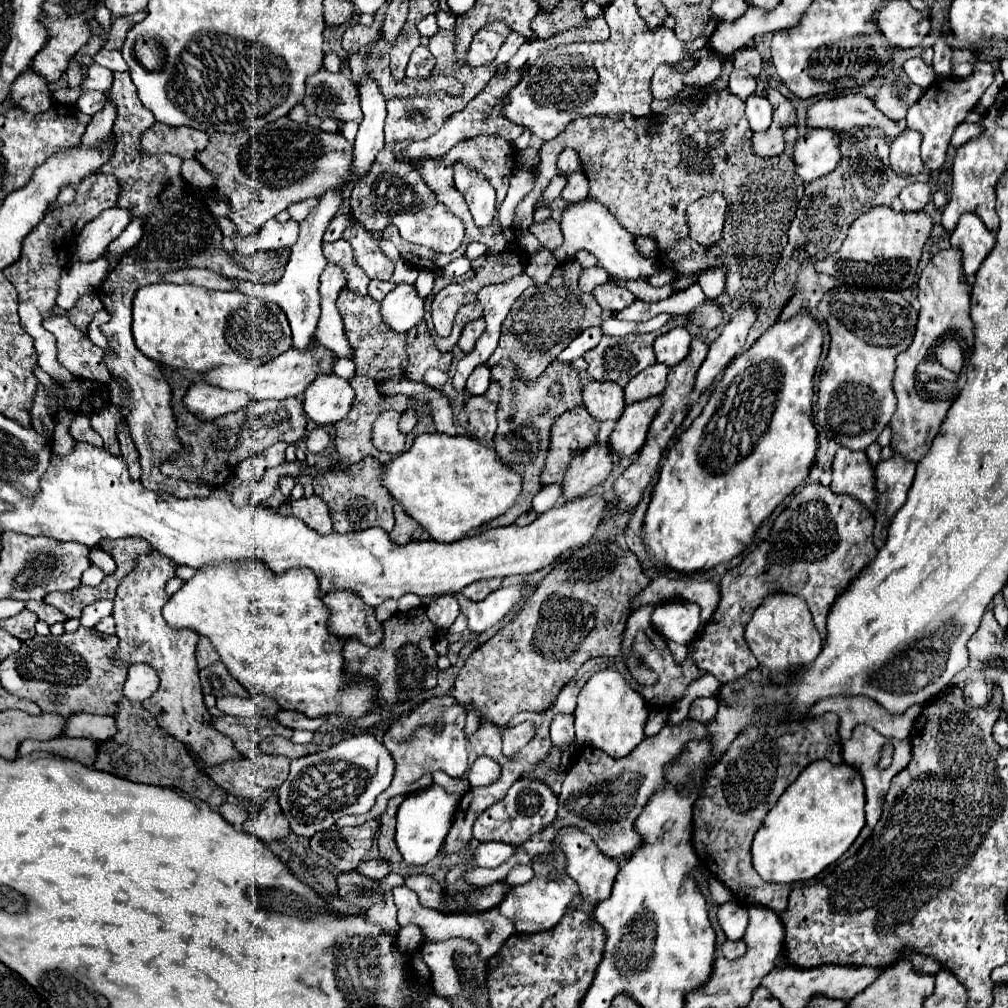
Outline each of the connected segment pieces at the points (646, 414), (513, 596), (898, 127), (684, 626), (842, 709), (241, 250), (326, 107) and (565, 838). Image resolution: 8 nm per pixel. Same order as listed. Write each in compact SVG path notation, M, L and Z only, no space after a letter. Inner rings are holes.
M661 394L625 406L613 434L609 436L609 444L613 452L619 456L635 454L643 446L649 426L657 416L659 408L661 408Z
M519 582L503 584L499 590L491 592L481 602L469 602L461 593L453 593L461 606L461 612L467 616L469 630L473 634L481 634L493 624L497 624L519 598L527 598L533 592L531 586L523 586Z
M849 94L843 98L823 98L809 106L807 110L809 126L829 128L835 132L845 132L861 126L879 126L889 136L897 138L907 126L905 120L891 122L887 116L879 114L873 100L861 94Z
M681 598L659 604L653 612L653 624L665 638L687 644L693 640L699 626L699 606Z
M835 696L835 698L825 698L825 700L819 700L815 702L809 712L807 712L807 718L815 718L819 714L825 714L825 712L835 712L839 714L841 718L841 724L839 724L839 736L843 742L847 742L851 738L851 732L857 724L867 724L871 726L873 730L881 732L883 736L887 738L895 738L895 740L905 740L909 730L911 730L911 722L915 720L915 714L919 714L919 706L911 706L909 710L905 710L901 716L897 714L889 714L887 710L883 710L883 706L879 706L875 700L867 698L867 696Z
M217 218L217 220L219 220L223 234L227 238L231 238L231 242L235 244L235 252L239 256L251 256L259 250L287 248L287 246L293 246L297 242L297 236L299 236L299 224L295 220L287 220L285 224L271 220L257 234L243 236L243 238L231 220L227 220L227 218Z
M321 68L317 74L307 78L307 94L303 104L309 114L317 114L321 118L337 118L341 122L363 120L357 86L345 78L343 72L331 74Z
M561 828L561 830L557 832L553 844L563 850L563 854L565 854L565 874L579 884L581 894L583 894L585 898L589 898L591 902L599 902L599 900L609 898L611 886L613 886L615 876L617 876L617 872L619 872L619 864L615 862L615 858L605 856L605 854L595 846L595 842L591 840L591 836L585 834L583 830L579 830L579 828Z

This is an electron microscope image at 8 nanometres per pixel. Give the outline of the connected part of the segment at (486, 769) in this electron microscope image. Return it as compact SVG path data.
M480 756L471 766L468 774L470 786L480 787L492 784L500 776L500 766L487 756Z

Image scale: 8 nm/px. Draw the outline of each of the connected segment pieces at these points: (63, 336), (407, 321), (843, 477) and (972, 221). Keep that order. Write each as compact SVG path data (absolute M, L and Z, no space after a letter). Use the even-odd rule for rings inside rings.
M47 316L43 326L57 338L57 358L77 378L107 384L109 370L103 366L103 350L95 346L67 316Z
M397 284L395 290L391 290L381 306L383 320L397 332L407 332L413 326L417 326L423 320L423 308L425 298L419 296L415 284Z
M839 450L833 460L833 482L831 490L835 494L851 494L859 500L871 514L875 514L877 486L875 470L865 452L857 450Z
M965 212L959 218L959 224L955 226L955 230L951 232L949 242L951 242L951 246L955 246L963 252L963 268L965 268L965 274L971 276L979 270L981 262L993 250L995 232L987 230L987 226L981 222L981 218L977 218L971 212Z

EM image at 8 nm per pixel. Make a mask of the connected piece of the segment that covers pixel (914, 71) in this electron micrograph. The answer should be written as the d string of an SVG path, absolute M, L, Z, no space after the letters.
M909 58L905 64L903 64L903 70L905 74L909 76L909 80L917 86L921 86L923 90L927 86L931 86L931 82L935 80L935 70L933 66L925 64L921 58Z

